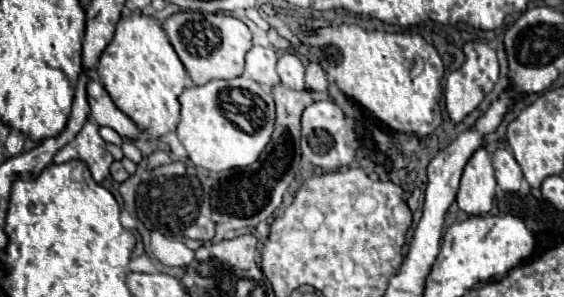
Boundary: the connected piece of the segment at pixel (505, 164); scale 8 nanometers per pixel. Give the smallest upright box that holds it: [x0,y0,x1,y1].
[492,149,522,193]

